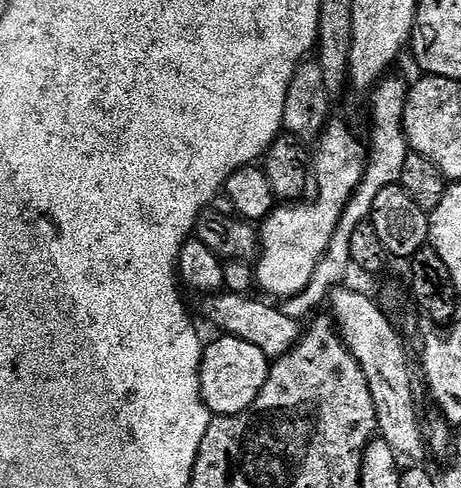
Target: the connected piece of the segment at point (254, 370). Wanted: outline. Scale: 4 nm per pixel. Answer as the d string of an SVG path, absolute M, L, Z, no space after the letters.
M221 334L211 344L205 346L204 356L200 362L200 392L204 404L213 416L237 415L247 409L262 391L266 383L270 361L258 345L242 341L233 335Z

